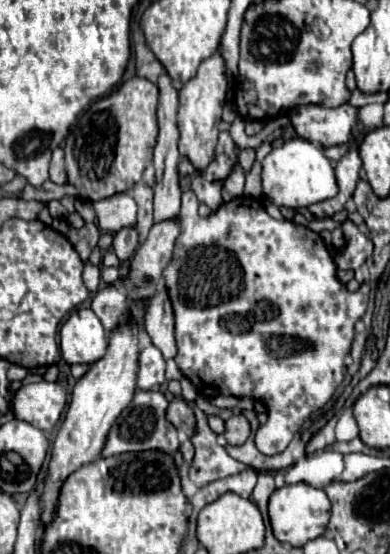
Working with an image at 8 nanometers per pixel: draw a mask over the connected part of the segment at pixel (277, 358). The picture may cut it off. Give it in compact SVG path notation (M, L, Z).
M185 191L181 197L181 213L179 213L179 225L183 225L181 233L179 233L179 241L175 243L175 253L171 263L165 269L165 285L169 289L169 297L173 301L173 309L175 309L175 339L177 339L177 355L175 361L179 365L179 369L183 371L183 375L197 387L197 391L205 397L214 397L214 395L225 395L234 397L251 397L251 399L259 399L265 407L267 407L267 421L257 430L257 449L265 455L277 455L281 451L285 451L285 447L289 445L289 441L293 439L293 435L301 429L301 425L311 417L311 413L315 413L317 409L321 409L331 395L335 393L335 389L341 385L343 377L345 377L345 355L351 349L353 343L353 333L355 333L355 323L357 319L361 319L367 311L367 303L369 303L369 283L361 283L361 287L355 293L349 293L347 287L337 279L337 265L333 261L333 257L329 255L323 239L319 233L313 233L309 227L297 225L293 221L277 221L271 215L267 215L265 207L261 205L259 199L251 199L251 197L237 197L229 203L223 203L213 215L209 217L199 217L197 215L197 207L199 201L195 197L193 191Z

